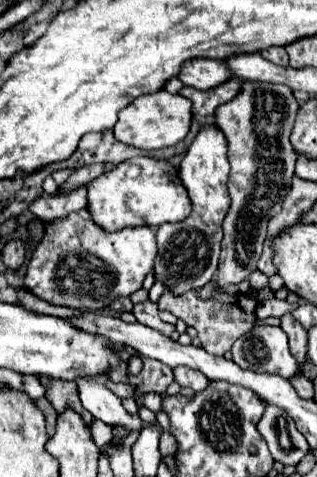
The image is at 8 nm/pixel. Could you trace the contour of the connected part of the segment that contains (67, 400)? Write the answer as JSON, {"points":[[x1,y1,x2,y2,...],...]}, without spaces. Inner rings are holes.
{"points":[[39,377,41,385,45,387,45,397,53,403,57,413,65,413,67,407,73,409,75,413,81,415,81,419,87,423,87,427,93,421,93,415,81,407,81,399,77,395,77,383,61,381,61,379,49,379,49,377]]}

